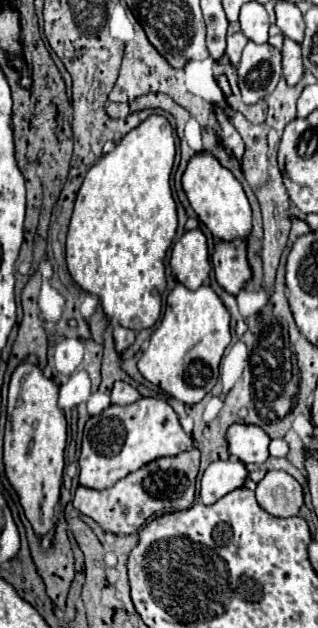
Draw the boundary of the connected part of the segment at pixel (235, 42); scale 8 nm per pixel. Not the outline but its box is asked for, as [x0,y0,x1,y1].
[226,32,248,66]

